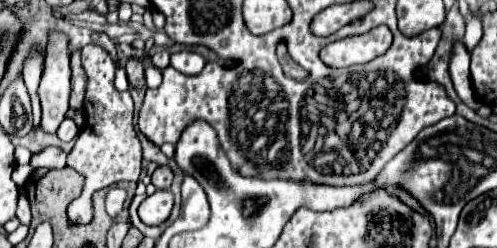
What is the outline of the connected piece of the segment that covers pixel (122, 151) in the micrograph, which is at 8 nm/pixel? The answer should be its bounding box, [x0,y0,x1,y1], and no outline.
[68,45,142,225]

